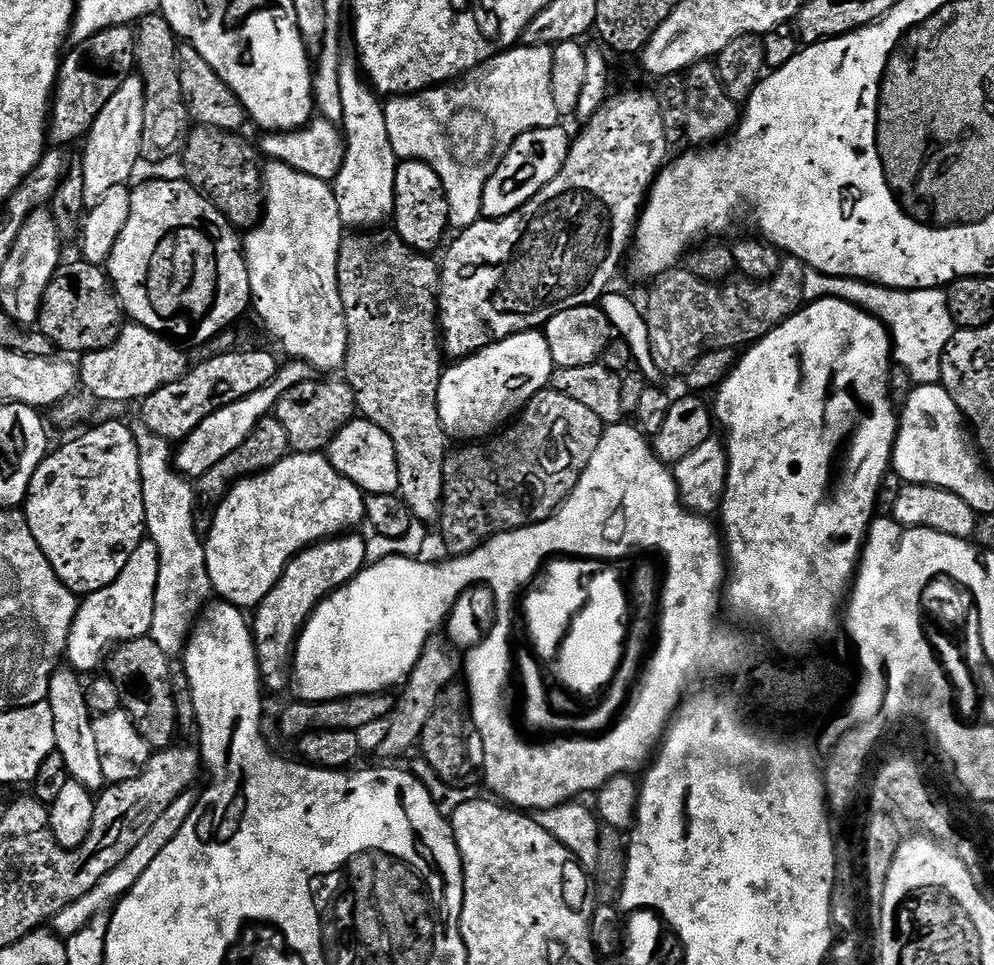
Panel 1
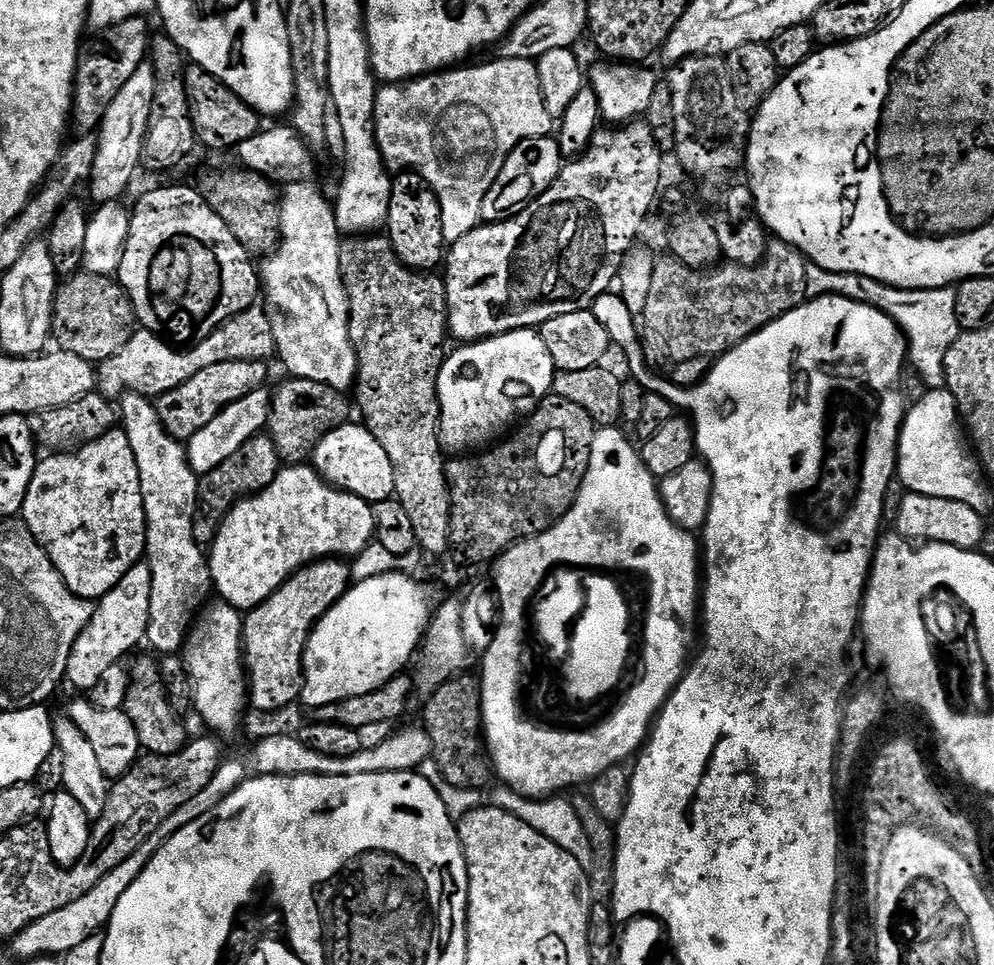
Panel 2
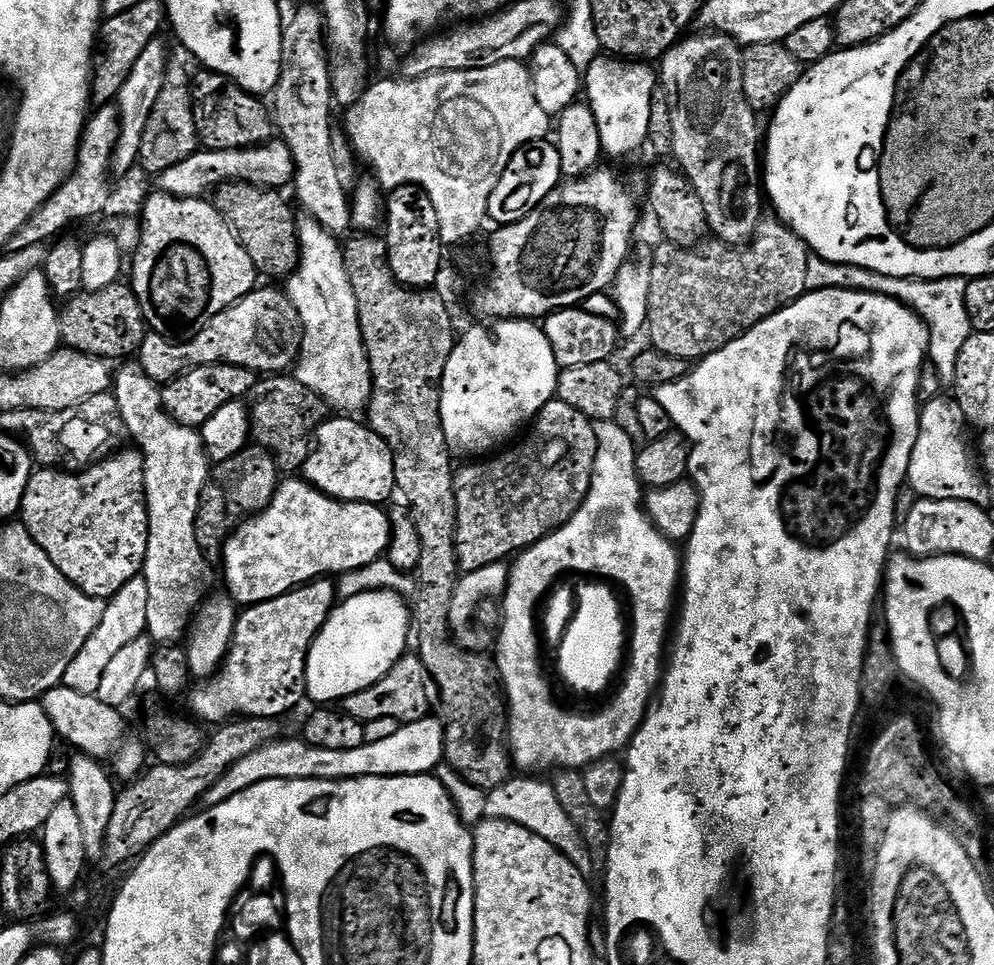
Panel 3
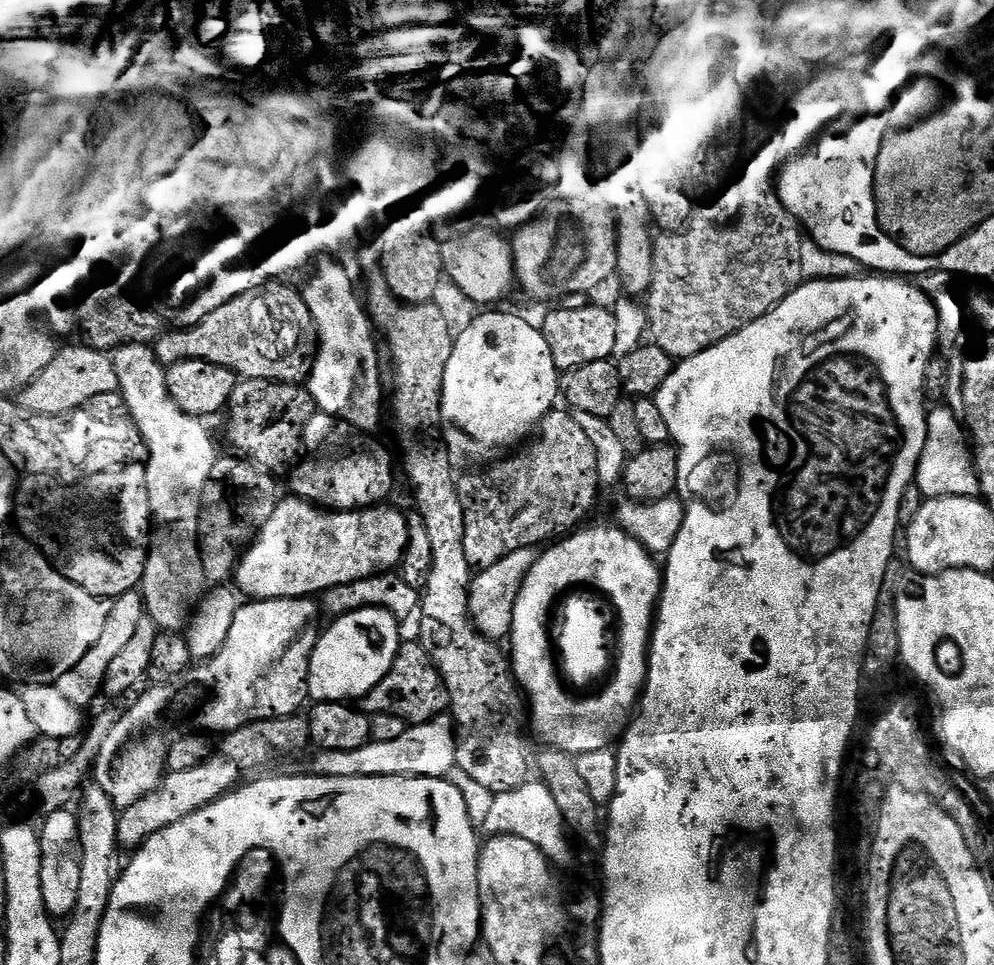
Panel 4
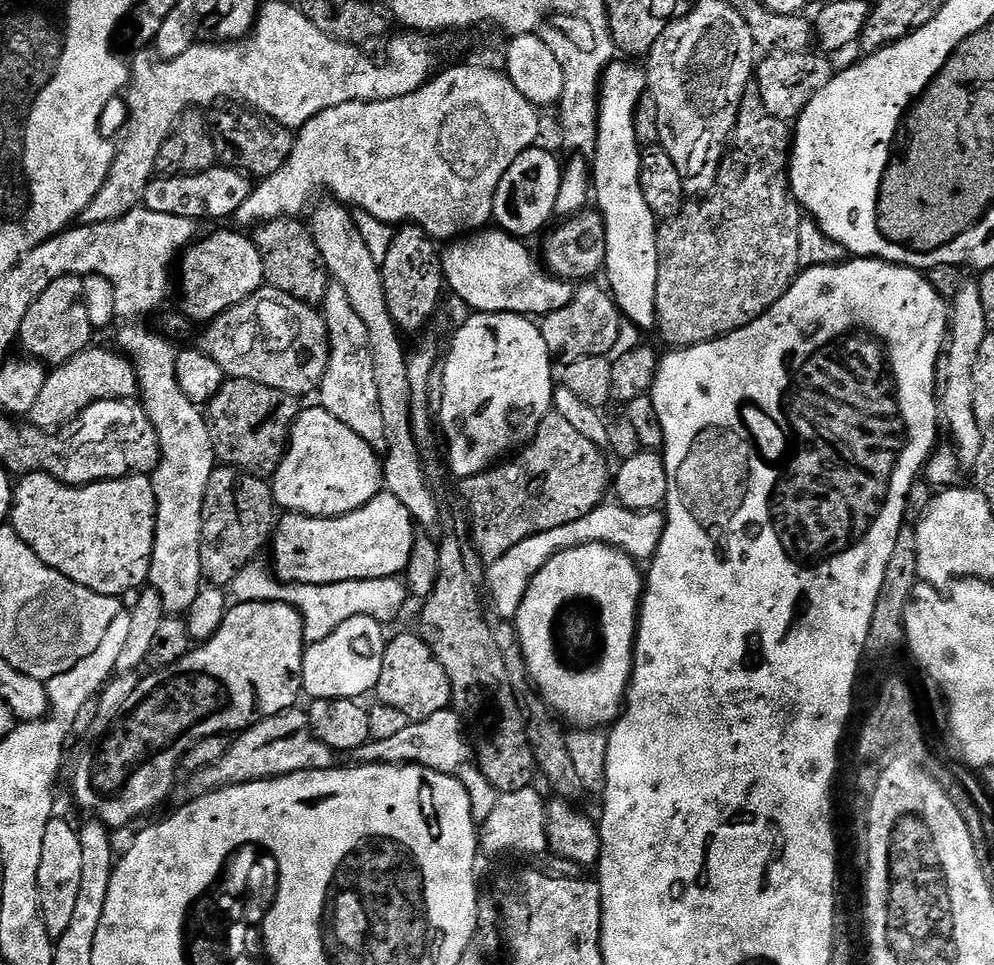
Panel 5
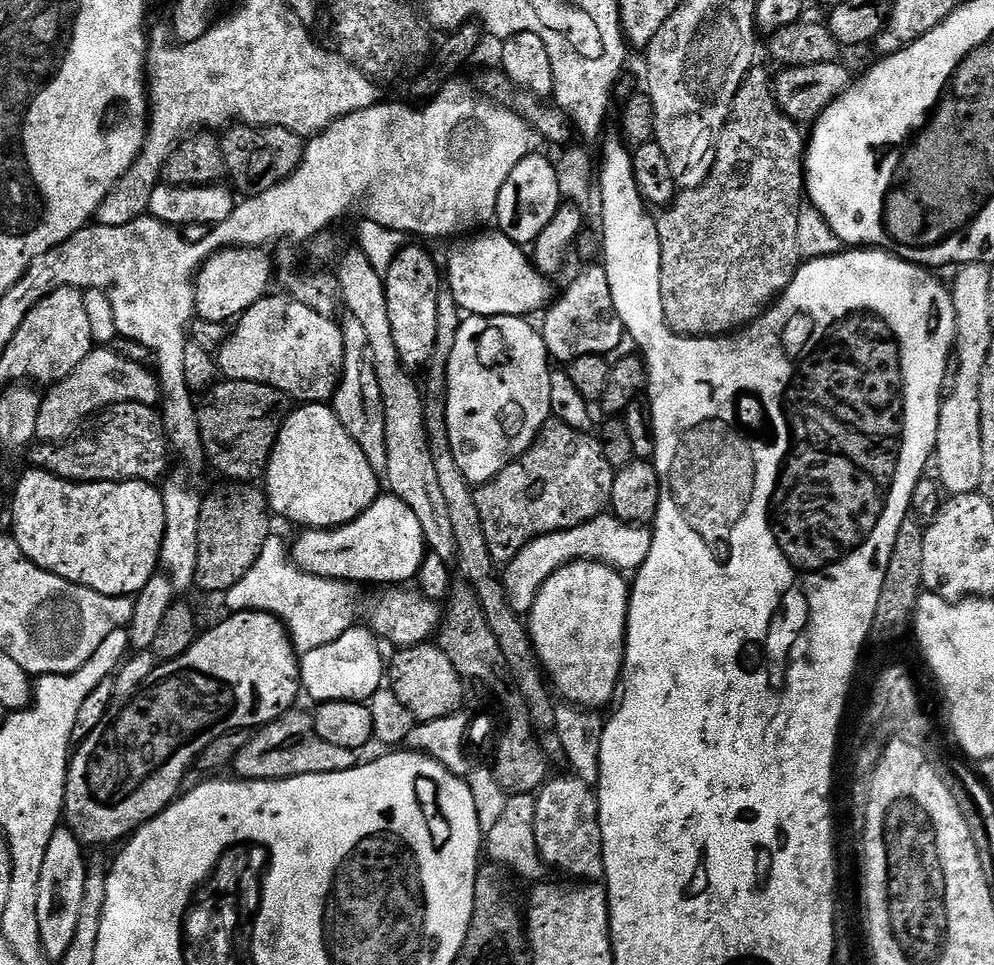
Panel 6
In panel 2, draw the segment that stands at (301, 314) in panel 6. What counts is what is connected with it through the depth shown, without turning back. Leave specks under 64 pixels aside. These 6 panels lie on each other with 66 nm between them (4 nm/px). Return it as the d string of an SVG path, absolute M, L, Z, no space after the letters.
M260 306L239 312L237 316L230 317L222 326L215 328L206 338L187 346L177 346L165 339L161 333L141 327L130 338L130 342L126 342L126 346L118 350L118 354L99 361L98 391L100 395L109 398L119 398L126 392L134 391L159 398L162 394L182 386L182 382L190 382L190 378L206 370L206 366L231 360L268 362L277 352L274 320L271 320Z

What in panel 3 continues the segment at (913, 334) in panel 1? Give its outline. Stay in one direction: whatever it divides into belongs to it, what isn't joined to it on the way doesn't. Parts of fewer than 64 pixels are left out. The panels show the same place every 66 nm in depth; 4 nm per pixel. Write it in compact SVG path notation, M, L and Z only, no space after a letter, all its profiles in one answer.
M809 255L806 266L806 286L809 292L826 290L827 288L845 288L855 292L877 292L883 296L890 296L907 308L920 315L920 319L928 327L927 359L931 367L940 375L940 383L952 386L956 383L958 368L958 354L962 346L971 338L974 331L968 311L966 310L966 286L968 280L962 276L951 276L941 280L907 280L894 278L886 274L878 274L874 270L866 270L849 264L835 264L823 260L821 256Z

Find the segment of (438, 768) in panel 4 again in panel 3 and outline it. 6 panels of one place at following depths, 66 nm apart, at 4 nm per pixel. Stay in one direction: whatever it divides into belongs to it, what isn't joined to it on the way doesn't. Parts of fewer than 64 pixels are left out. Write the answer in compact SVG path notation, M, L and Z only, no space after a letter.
M435 716L401 725L392 737L363 744L355 750L322 750L312 747L302 738L281 738L265 744L252 754L239 759L208 788L201 797L201 807L213 808L228 801L234 794L266 780L343 780L368 776L417 776L435 771L444 757L444 725Z

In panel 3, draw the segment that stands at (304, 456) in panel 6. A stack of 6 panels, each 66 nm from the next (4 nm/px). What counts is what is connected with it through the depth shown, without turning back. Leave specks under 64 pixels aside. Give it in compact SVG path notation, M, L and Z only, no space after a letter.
M329 418L316 429L316 434L314 437L314 447L312 453L308 455L308 461L304 464L302 469L303 475L306 477L309 484L313 484L314 487L319 489L320 492L325 492L327 496L333 496L336 500L356 500L360 504L379 504L381 506L387 505L387 500L391 498L392 492L397 491L396 486L396 471L394 470L394 458L392 457L392 451L390 446L377 432L373 432L371 427L367 423L361 422L359 424L359 419L356 418L344 418L348 420L335 420L335 418Z

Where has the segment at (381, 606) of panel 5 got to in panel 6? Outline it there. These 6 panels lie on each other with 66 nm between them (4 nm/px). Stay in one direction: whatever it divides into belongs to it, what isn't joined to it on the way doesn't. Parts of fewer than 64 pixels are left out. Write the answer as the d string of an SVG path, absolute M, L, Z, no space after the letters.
M273 534L269 536L266 546L262 546L262 554L258 554L258 562L254 562L254 566L246 570L246 578L242 578L242 582L238 582L229 592L223 593L222 600L228 607L229 613L265 612L276 616L287 628L297 653L303 654L310 650L318 650L318 646L326 646L342 638L342 634L346 634L346 630L350 630L357 623L356 600L348 588L351 587L347 583L327 580L302 571L292 560L289 545L287 543L284 545L284 540L279 534Z

